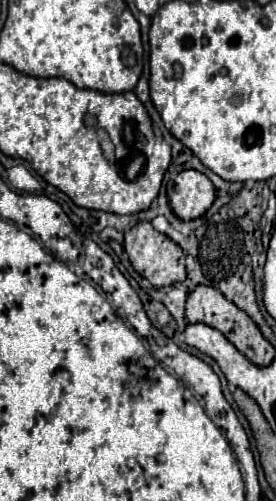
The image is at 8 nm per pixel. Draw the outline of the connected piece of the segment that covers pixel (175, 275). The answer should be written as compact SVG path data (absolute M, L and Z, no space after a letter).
M138 222L136 226L128 228L124 232L124 250L130 256L130 262L134 266L134 270L138 274L142 274L144 278L150 280L152 286L162 288L162 286L172 286L176 282L184 282L186 280L186 266L184 266L184 250L172 242L168 236L164 236L162 232L156 232L154 226L150 222Z

